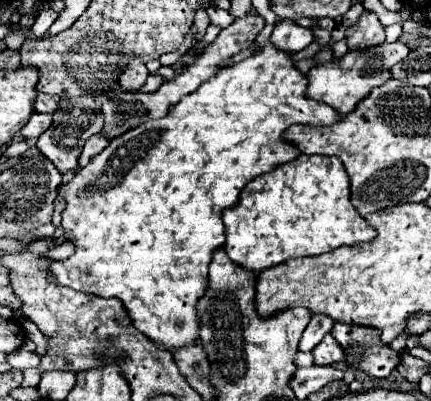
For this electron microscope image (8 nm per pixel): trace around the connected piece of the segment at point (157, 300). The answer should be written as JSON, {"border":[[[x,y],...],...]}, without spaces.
{"border":[[[267,24],[257,40],[255,40],[255,54],[233,64],[227,66],[223,70],[219,70],[219,74],[215,74],[213,78],[209,78],[207,82],[203,82],[203,86],[199,86],[199,90],[195,90],[191,96],[183,98],[179,104],[175,104],[167,116],[163,116],[161,120],[149,120],[143,122],[141,126],[137,126],[135,130],[129,130],[127,134],[113,138],[111,144],[97,156],[93,156],[93,160],[89,162],[89,166],[81,168],[73,182],[67,186],[61,186],[61,194],[67,200],[67,208],[63,210],[63,228],[65,228],[65,238],[75,242],[75,254],[67,260],[55,262],[51,264],[51,272],[55,276],[55,280],[59,280],[59,284],[75,288],[79,292],[89,292],[95,296],[115,296],[123,302],[123,306],[127,308],[131,320],[135,326],[139,326],[139,330],[149,336],[153,342],[157,342],[161,348],[167,350],[175,350],[187,344],[197,342],[197,326],[199,326],[199,318],[195,314],[195,302],[199,300],[199,294],[203,294],[203,290],[207,288],[207,268],[211,262],[211,254],[215,248],[225,244],[225,228],[221,222],[221,212],[229,206],[237,204],[239,192],[241,188],[253,180],[255,176],[263,174],[263,172],[271,172],[275,166],[285,164],[295,160],[297,156],[301,156],[301,150],[295,150],[295,146],[291,142],[287,142],[283,138],[285,128],[289,128],[291,124],[309,124],[309,126],[329,126],[341,120],[341,114],[337,114],[329,104],[323,102],[315,102],[309,100],[305,96],[307,90],[307,78],[295,68],[295,62],[291,58],[289,52],[283,52],[279,48],[275,48],[269,42],[269,34],[265,34],[265,30],[271,30],[271,24]]]}

